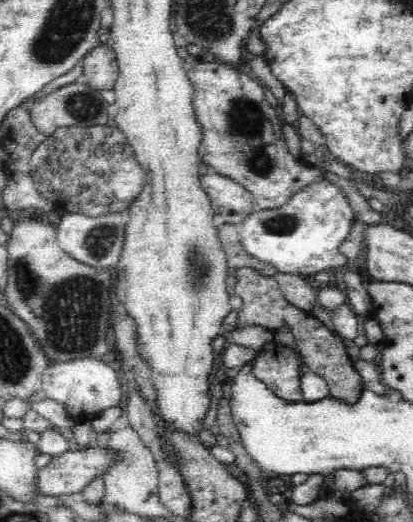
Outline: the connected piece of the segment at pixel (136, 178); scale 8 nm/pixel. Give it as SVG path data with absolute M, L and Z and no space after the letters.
M107 125L60 127L35 148L30 160L30 169L39 193L54 204L57 211L81 213L87 217L97 217L127 209L145 185L145 171L137 162L125 134L117 127L107 127Z

